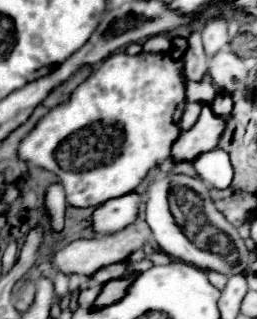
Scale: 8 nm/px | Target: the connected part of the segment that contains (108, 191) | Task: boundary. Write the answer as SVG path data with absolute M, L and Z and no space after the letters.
M115 53L107 57L107 61L103 61L63 105L51 109L31 129L31 133L27 133L27 137L19 143L17 155L23 163L55 173L65 187L67 203L71 207L99 207L103 201L135 191L143 177L171 155L171 145L181 131L179 119L183 109L183 61L175 61L169 53L139 53L135 57L127 53Z

